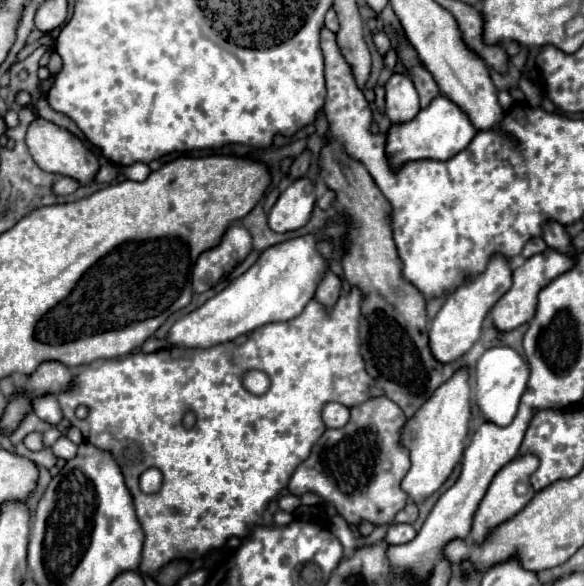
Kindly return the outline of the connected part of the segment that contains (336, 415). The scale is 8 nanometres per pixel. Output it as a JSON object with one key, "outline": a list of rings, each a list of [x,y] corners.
{"outline":[[[328,402],[322,410],[322,420],[326,428],[342,428],[350,418],[350,410],[344,404],[338,402]]]}

